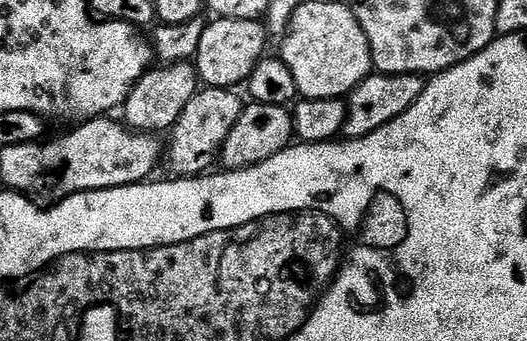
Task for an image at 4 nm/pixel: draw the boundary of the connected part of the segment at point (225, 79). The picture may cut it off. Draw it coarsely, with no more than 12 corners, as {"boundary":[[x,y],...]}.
{"boundary":[[211,19],[196,57],[207,88],[245,85],[267,55],[261,19]]}

